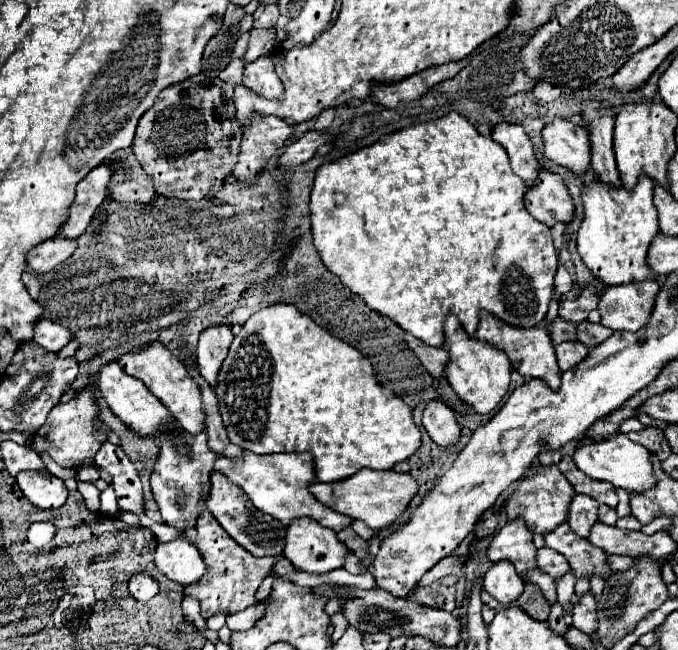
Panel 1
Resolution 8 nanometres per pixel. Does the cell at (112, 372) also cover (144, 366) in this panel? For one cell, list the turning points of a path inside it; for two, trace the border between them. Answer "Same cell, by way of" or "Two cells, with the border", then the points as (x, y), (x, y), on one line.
Two cells, with the border (117, 361), (127, 373), (133, 374), (133, 377), (143, 381), (145, 387), (171, 413), (171, 419)

